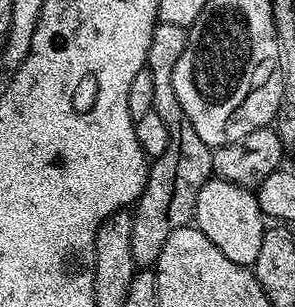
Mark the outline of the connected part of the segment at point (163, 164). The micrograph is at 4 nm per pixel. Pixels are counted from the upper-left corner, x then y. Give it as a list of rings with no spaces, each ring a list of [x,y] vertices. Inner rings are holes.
[[[163,49],[163,61],[155,61],[147,66],[154,88],[152,112],[163,119],[169,138],[167,151],[156,154],[150,164],[145,189],[137,198],[131,213],[131,255],[139,267],[156,266],[159,251],[163,251],[163,243],[171,239],[171,231],[186,228],[194,220],[193,212],[199,191],[203,183],[213,177],[213,149],[203,143],[203,139],[199,139],[195,127],[191,127],[191,119],[187,119],[179,103],[179,95],[175,95],[175,63],[179,63],[179,51],[184,50]]]

